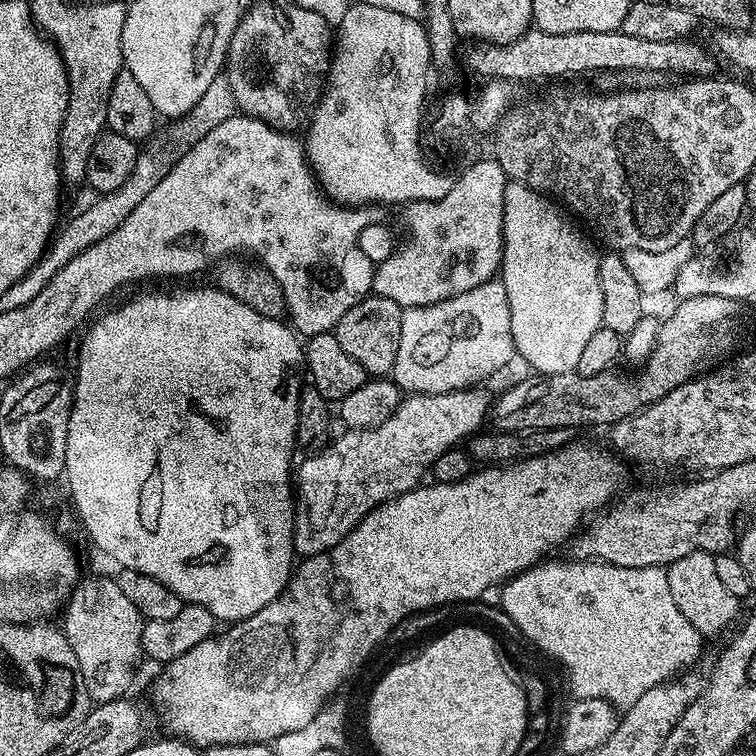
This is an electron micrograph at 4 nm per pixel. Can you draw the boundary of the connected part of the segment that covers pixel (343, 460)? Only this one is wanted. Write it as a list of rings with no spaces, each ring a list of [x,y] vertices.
[[[484,386],[459,388],[446,394],[414,392],[405,395],[381,424],[344,430],[336,441],[321,447],[317,456],[298,468],[292,531],[295,555],[307,558],[329,552],[379,504],[417,487],[440,455],[481,429],[480,423],[489,419],[492,402]]]

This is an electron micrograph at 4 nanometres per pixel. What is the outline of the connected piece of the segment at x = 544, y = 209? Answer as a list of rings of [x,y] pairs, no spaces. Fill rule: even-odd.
[[[515,182],[506,186],[502,214],[504,249],[498,278],[506,286],[506,302],[510,302],[510,330],[516,356],[524,359],[533,373],[542,376],[575,372],[587,340],[602,326],[602,286],[598,286],[600,256],[567,218],[561,205],[545,193]]]

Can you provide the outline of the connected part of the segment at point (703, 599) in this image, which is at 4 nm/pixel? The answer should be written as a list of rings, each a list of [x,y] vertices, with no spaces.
[[[695,552],[686,554],[686,558],[678,558],[678,562],[669,564],[666,568],[670,594],[674,597],[678,610],[682,610],[686,622],[690,622],[690,626],[694,626],[694,630],[698,630],[702,638],[716,636],[719,632],[726,631],[735,622],[742,604],[741,597],[725,590],[722,581],[718,578],[715,561],[716,556],[713,553]]]

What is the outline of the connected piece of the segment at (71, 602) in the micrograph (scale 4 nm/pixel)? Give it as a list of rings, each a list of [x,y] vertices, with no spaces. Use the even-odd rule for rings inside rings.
[[[88,576],[77,583],[63,605],[64,637],[78,658],[78,670],[86,686],[88,696],[96,704],[121,699],[136,676],[136,667],[144,656],[142,630],[145,618],[122,594],[118,582],[109,576]]]

